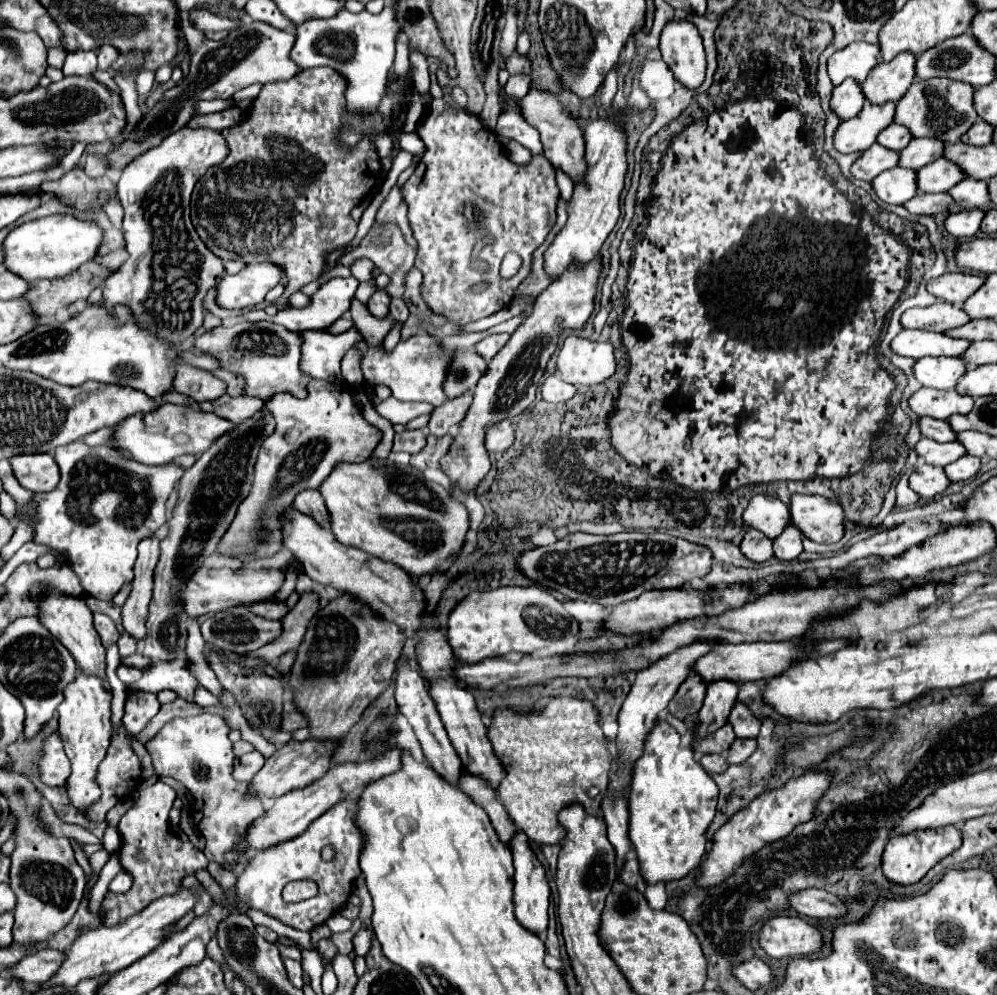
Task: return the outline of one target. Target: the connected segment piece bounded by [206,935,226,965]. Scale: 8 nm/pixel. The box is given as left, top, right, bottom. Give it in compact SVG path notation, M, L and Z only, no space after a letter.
M216 935L212 937L209 941L208 945L206 946L206 953L209 957L211 957L217 963L223 963L226 965L226 961L223 958L222 950L218 945L218 941Z

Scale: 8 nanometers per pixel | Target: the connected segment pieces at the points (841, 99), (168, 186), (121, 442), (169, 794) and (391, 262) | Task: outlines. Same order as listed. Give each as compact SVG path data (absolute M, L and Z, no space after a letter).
M846 79L842 85L834 87L830 97L830 109L838 115L838 119L846 121L860 113L864 101L866 99L862 95L860 83L856 83L854 79Z
M182 127L180 131L168 135L158 147L136 157L124 171L118 181L118 197L124 207L124 239L126 251L130 253L128 261L112 273L102 289L102 305L112 311L116 305L130 309L136 325L150 331L170 345L178 345L188 339L204 319L204 295L206 291L220 283L224 277L224 265L198 237L190 221L190 195L198 179L214 165L220 165L228 157L228 143L220 129L210 127Z
M164 403L160 409L148 413L148 425L144 415L132 415L114 427L114 443L134 455L136 461L146 465L166 465L180 455L200 455L204 453L220 435L234 431L236 425L214 413L204 413L194 407L180 407L174 403Z
M158 781L138 793L136 803L130 807L130 811L120 819L118 831L122 835L122 847L118 849L120 865L124 871L128 871L134 879L132 887L126 893L106 893L100 905L100 919L105 926L114 926L125 921L144 909L144 905L152 903L154 899L176 893L180 889L180 879L184 875L196 873L198 869L204 869L208 865L208 859L202 851L196 851L192 843L184 843L176 833L172 833L168 823L168 813L172 809L172 803L176 799L176 791L168 787L166 783Z
M372 225L360 247L342 259L344 265L354 265L358 259L370 259L382 273L390 277L388 293L400 297L404 293L404 277L414 265L416 251L404 241L398 225Z

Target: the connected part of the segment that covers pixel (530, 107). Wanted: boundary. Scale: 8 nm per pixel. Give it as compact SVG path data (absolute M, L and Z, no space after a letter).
M530 89L528 95L522 99L520 107L522 107L524 119L540 131L544 153L550 159L550 163L562 167L570 175L572 181L580 181L580 177L584 175L584 135L582 135L582 129L578 127L576 119L570 117L562 109L562 105L556 101L556 97L544 93L544 91L538 91L538 89Z

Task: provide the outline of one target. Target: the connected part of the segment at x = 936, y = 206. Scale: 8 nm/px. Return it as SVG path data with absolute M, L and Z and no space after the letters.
M916 193L910 201L904 203L904 207L912 213L912 215L936 215L948 209L948 205L952 203L952 197L948 193Z

